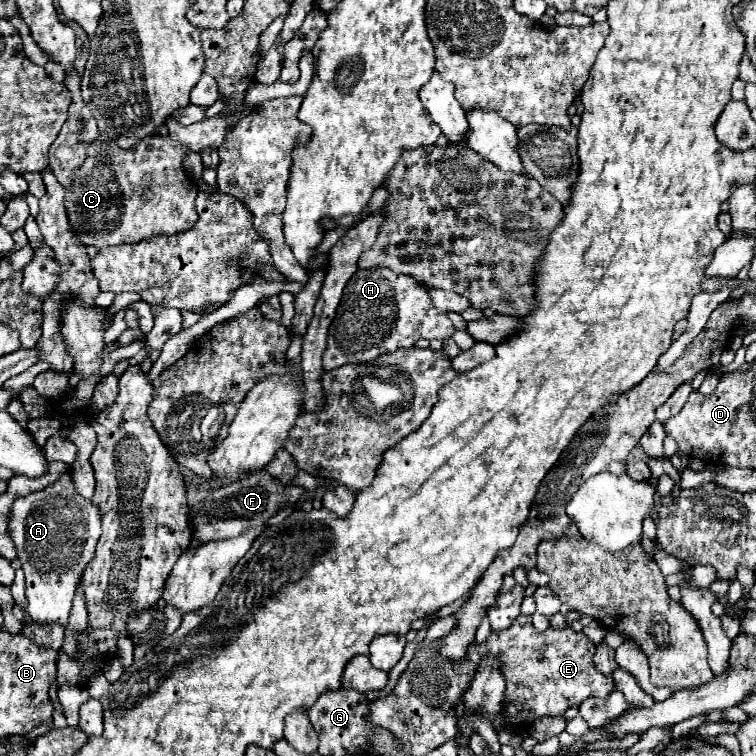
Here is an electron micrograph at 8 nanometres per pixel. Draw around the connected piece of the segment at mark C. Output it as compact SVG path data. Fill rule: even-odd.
M226 116L206 118L192 126L170 122L170 136L152 136L134 148L120 148L112 140L96 138L86 160L72 176L72 188L66 190L64 206L72 232L84 246L136 244L156 234L176 234L190 230L196 222L194 200L196 184L186 176L182 160L186 150L220 146L226 134Z

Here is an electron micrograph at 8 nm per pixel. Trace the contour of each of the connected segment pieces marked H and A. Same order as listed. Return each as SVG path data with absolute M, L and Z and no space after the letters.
M388 268L358 270L344 288L344 296L336 310L328 332L328 348L324 350L324 370L334 370L344 364L372 362L380 354L412 348L416 340L448 340L456 332L444 312L438 312L428 298L426 286L414 278L396 274Z
M64 472L48 488L14 500L8 532L26 574L28 616L40 624L66 626L80 574L94 558L94 548L102 534L100 510L92 506L92 500L76 492L70 472Z

